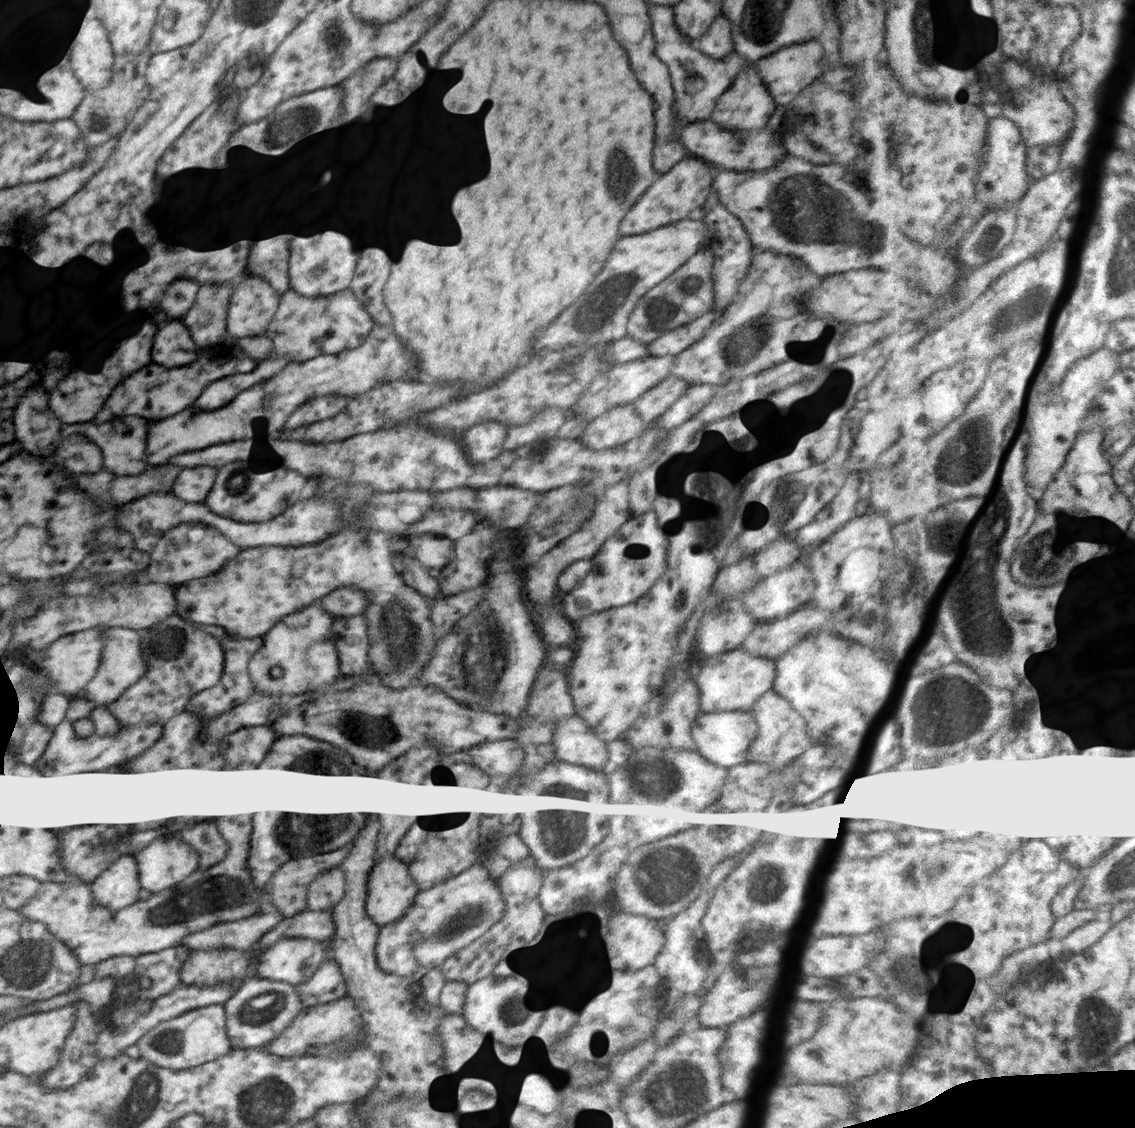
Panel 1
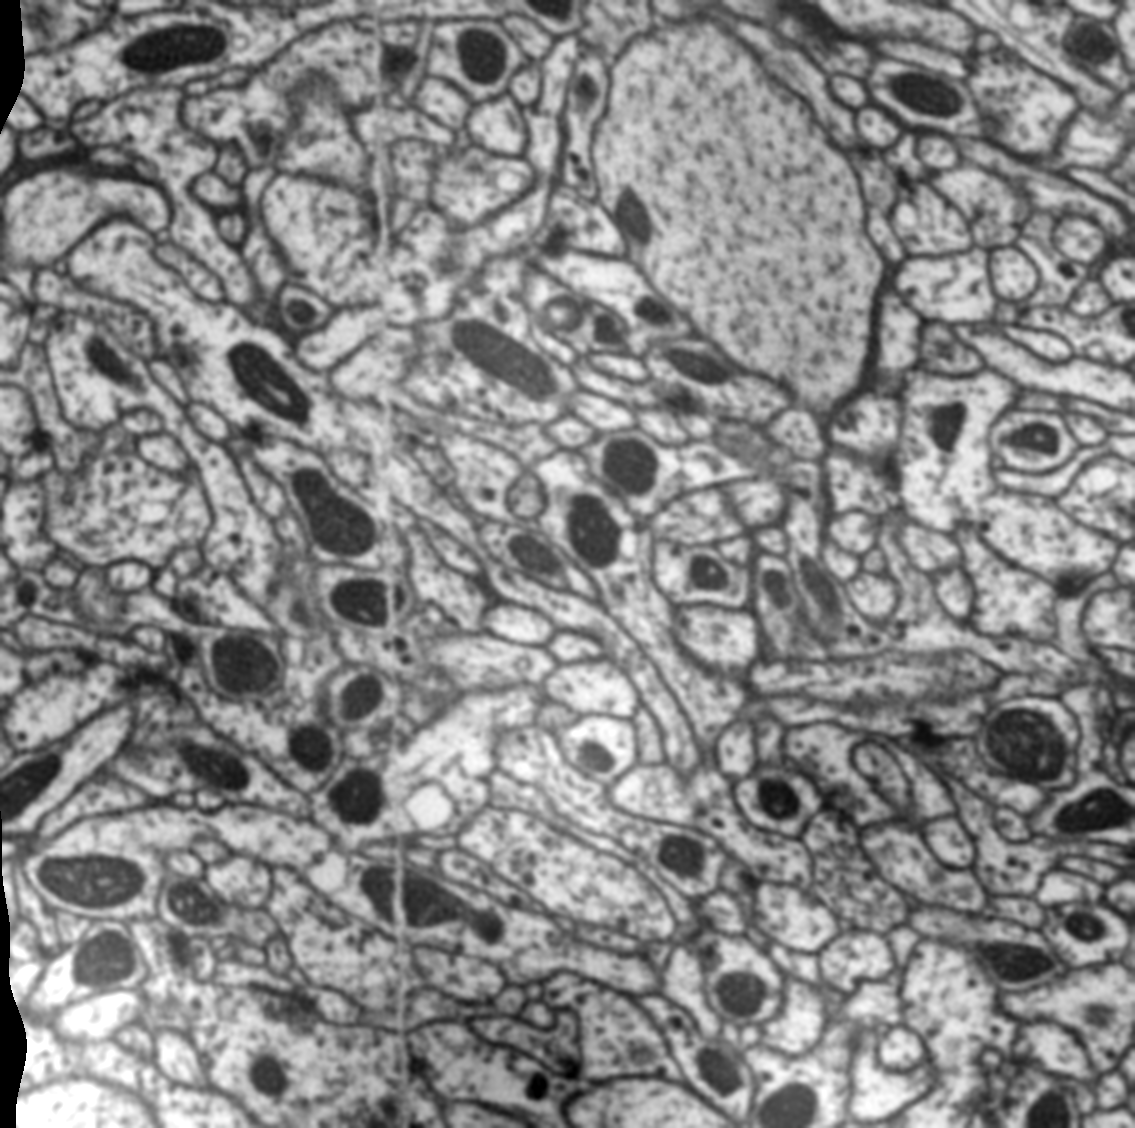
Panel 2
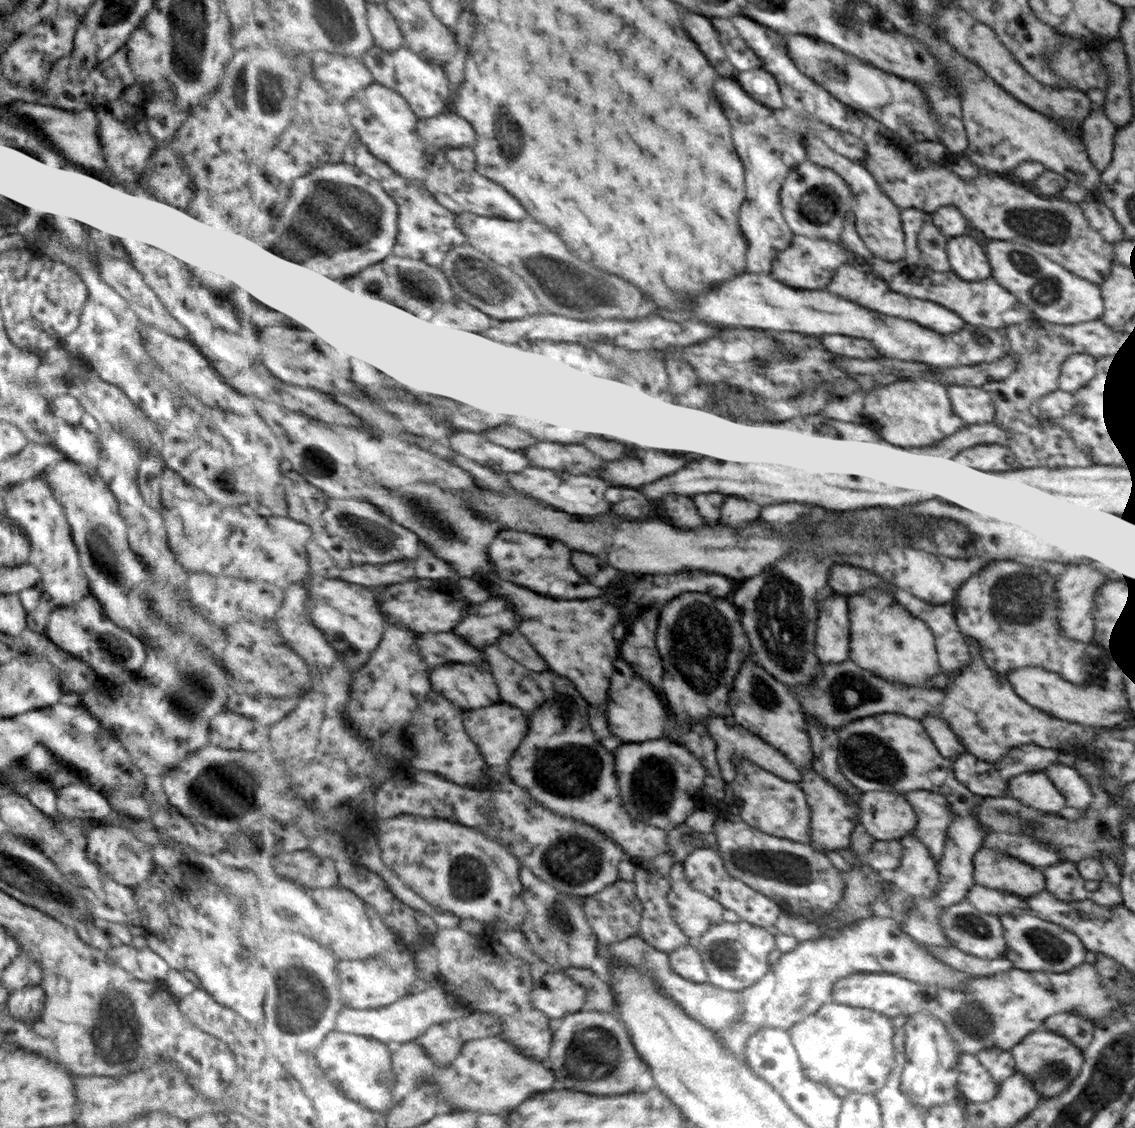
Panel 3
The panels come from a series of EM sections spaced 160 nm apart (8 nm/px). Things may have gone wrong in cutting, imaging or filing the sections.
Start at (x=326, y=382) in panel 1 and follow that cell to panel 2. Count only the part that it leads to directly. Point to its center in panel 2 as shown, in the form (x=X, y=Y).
(x=1112, y=388)

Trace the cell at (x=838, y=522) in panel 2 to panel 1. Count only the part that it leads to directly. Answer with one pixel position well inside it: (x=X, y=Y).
(x=432, y=554)

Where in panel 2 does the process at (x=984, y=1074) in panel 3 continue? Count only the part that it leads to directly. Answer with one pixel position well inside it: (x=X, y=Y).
(x=1046, y=1045)

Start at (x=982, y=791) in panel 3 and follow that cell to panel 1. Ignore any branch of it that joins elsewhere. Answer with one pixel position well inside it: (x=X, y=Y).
(x=205, y=838)

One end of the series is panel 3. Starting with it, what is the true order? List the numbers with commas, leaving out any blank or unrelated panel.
3, 1, 2

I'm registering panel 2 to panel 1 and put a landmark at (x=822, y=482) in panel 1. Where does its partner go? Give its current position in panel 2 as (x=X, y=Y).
(x=478, y=526)

